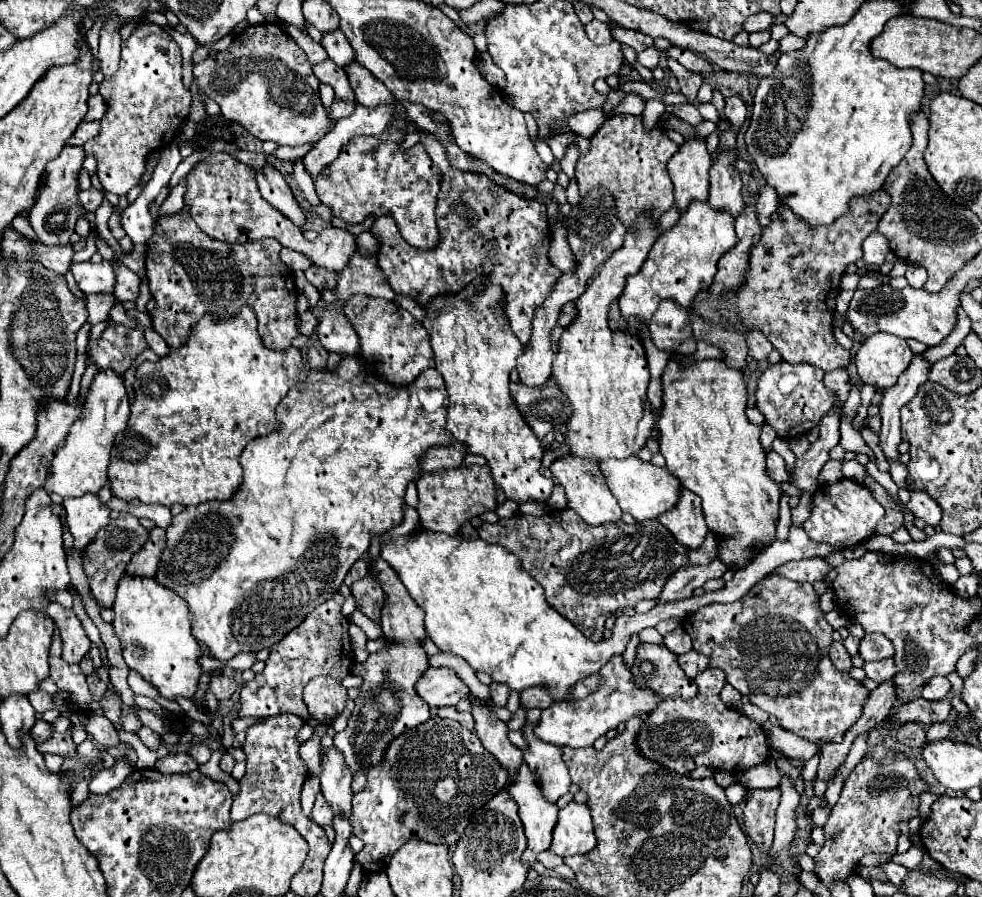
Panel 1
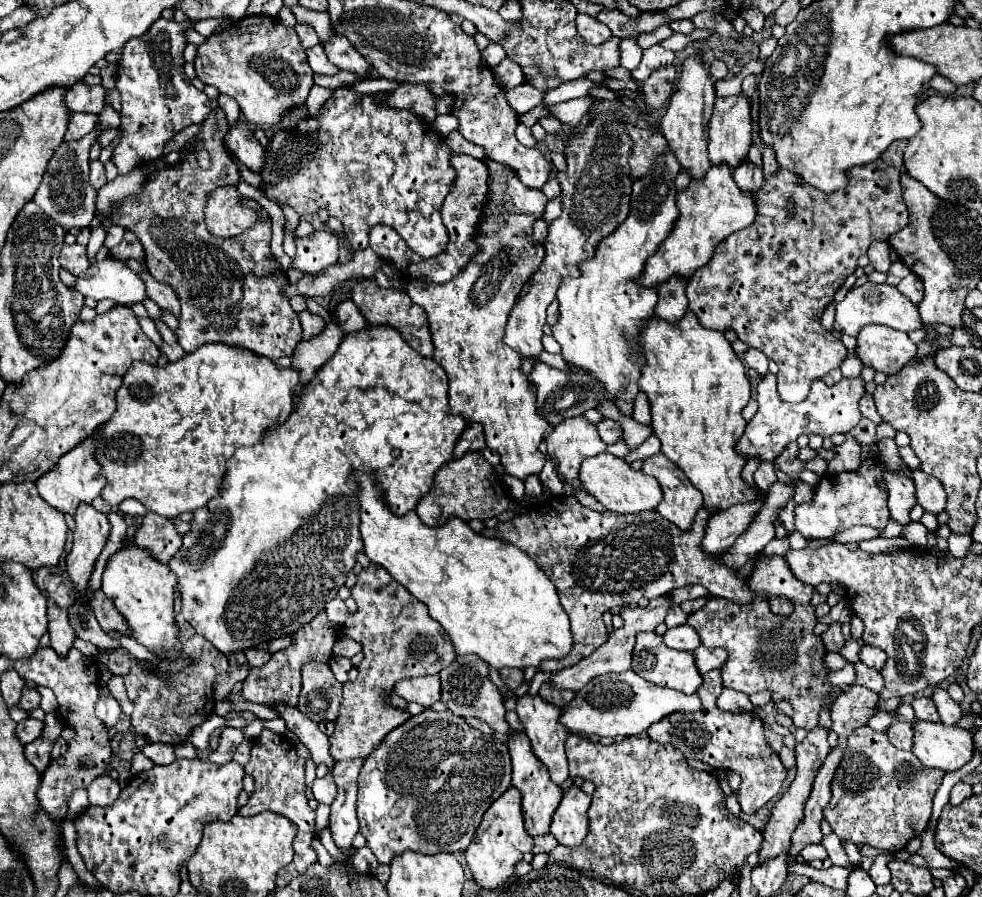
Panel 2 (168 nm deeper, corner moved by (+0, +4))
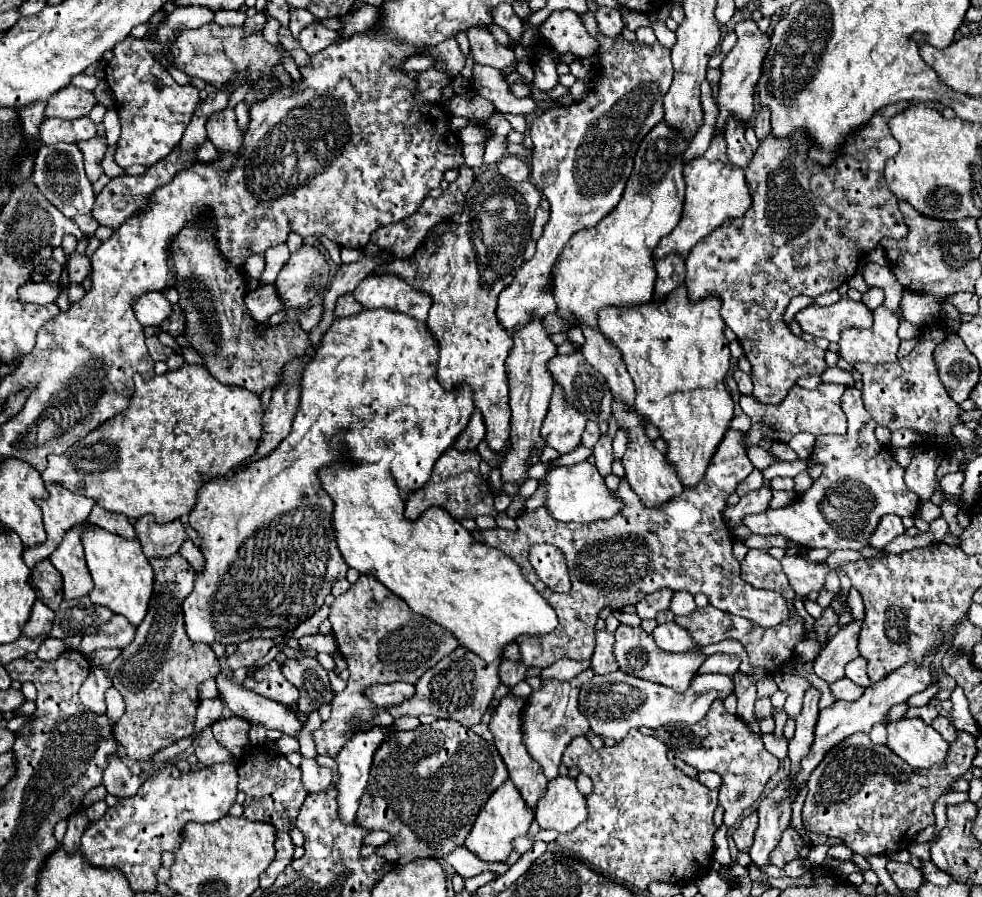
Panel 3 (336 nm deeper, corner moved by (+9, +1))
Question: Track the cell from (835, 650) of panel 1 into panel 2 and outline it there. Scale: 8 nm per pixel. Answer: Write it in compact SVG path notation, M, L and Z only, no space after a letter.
M831 623L827 631L821 635L823 645L827 651L839 651L841 645L845 645L845 637L841 633L841 623Z

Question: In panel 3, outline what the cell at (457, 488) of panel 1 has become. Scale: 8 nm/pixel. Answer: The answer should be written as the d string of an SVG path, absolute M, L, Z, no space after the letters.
M448 448L436 462L432 478L414 494L410 494L406 498L406 508L404 508L404 516L408 520L416 520L420 518L422 512L426 512L432 506L438 506L442 510L446 510L452 518L462 520L462 518L478 518L482 514L488 516L496 516L494 510L494 496L490 492L490 484L488 480L482 478L480 470L480 454L478 452L456 452L454 448Z

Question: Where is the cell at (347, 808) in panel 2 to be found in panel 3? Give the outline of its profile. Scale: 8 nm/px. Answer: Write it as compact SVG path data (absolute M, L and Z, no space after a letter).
M376 726L372 730L364 730L364 732L358 732L352 740L346 742L346 746L340 750L340 754L336 756L336 772L338 772L338 782L336 782L336 802L338 802L338 816L344 824L352 824L356 820L356 808L358 808L358 800L366 788L366 782L368 782L368 770L370 770L370 764L372 764L372 756L376 752L376 748L380 746L380 742L384 740L384 736L388 736L392 732L392 728L382 728L382 726Z

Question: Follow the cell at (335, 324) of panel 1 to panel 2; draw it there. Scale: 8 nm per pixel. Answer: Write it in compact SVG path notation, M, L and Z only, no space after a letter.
M351 299L343 301L337 307L337 319L339 319L339 325L345 333L353 333L353 331L359 331L359 329L367 327L365 317L361 315L361 311L357 309L357 305Z

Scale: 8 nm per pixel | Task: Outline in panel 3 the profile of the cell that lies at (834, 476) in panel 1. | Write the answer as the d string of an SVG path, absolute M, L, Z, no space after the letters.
M794 460L794 462L778 462L778 464L772 464L770 468L766 468L762 474L766 480L772 480L774 476L790 476L794 478L798 472L806 470L806 462L804 460Z

